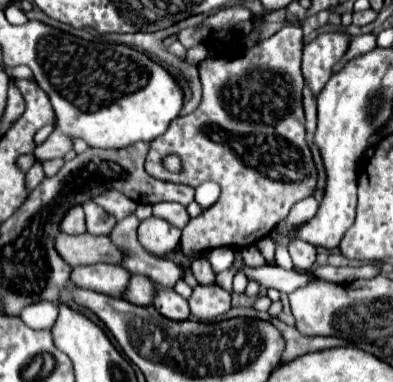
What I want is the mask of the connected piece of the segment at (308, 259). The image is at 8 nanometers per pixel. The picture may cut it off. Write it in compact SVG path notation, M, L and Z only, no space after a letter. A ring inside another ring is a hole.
M296 238L296 240L292 240L288 244L288 252L292 256L294 266L298 266L298 268L306 268L308 270L316 262L316 246L312 246L312 244L308 244L308 242L300 240L300 238Z

